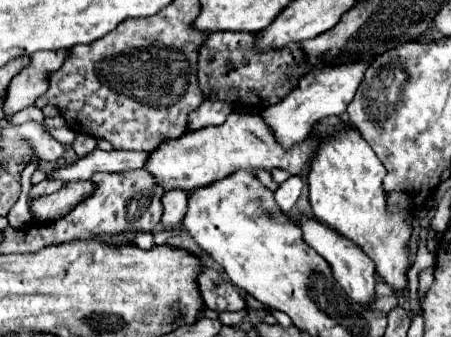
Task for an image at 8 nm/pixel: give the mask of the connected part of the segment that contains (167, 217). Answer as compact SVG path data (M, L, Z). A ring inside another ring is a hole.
M172 189L168 193L164 193L162 197L164 203L164 215L162 215L162 223L174 225L181 223L186 213L186 203L188 203L188 193L182 189Z

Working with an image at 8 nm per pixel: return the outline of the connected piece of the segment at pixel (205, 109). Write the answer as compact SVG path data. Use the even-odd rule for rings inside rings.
M204 101L196 111L190 113L188 131L196 131L210 125L222 125L232 109L232 101Z

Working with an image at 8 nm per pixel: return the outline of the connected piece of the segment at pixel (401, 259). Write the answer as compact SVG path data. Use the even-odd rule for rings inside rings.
M328 117L316 123L314 133L326 133L330 137L318 147L316 157L310 163L308 185L314 217L360 245L376 263L378 275L398 295L402 295L408 285L406 275L410 269L408 245L412 237L412 213L388 211L386 193L382 187L386 169L354 127L348 127L340 117Z

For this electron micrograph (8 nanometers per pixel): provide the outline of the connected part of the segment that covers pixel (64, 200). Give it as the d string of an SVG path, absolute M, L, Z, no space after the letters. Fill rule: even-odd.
M70 181L68 185L62 185L60 191L34 199L32 217L38 221L56 221L56 217L70 213L80 201L84 201L84 197L90 197L94 191L94 181Z

